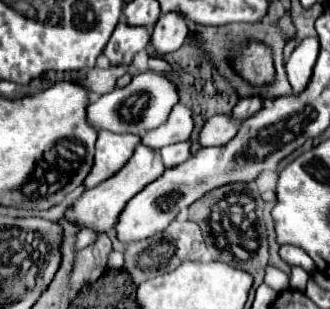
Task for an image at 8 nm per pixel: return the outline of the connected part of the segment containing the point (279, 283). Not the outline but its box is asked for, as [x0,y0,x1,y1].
[264,267,288,291]

